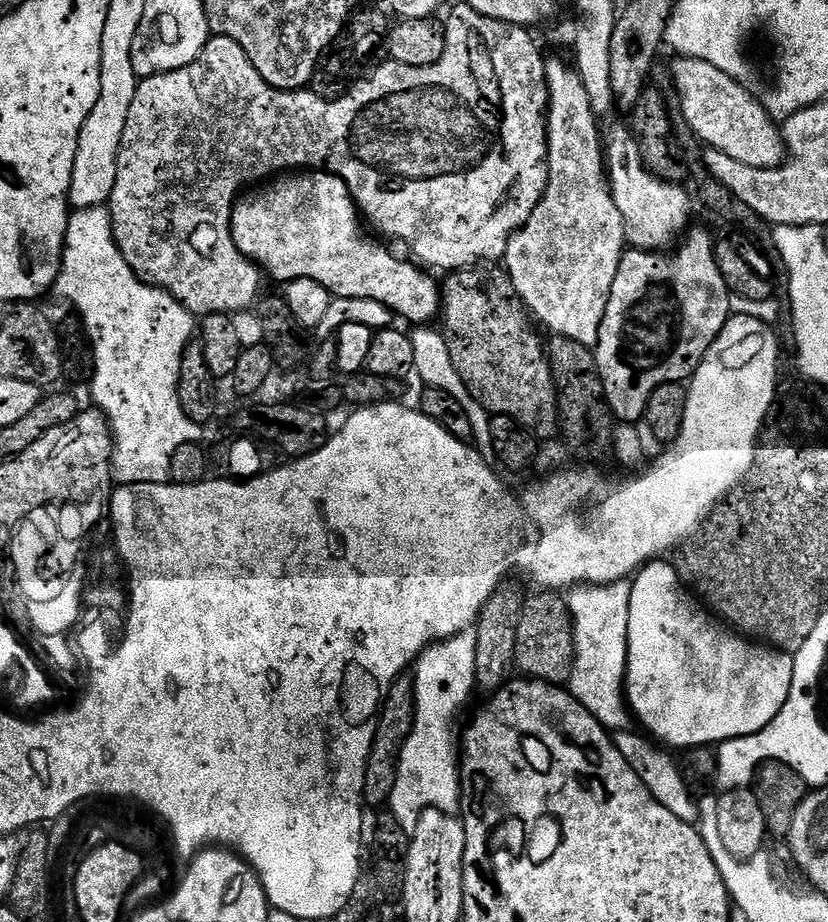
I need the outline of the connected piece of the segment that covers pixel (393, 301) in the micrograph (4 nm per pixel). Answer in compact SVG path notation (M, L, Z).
M304 170L287 178L273 179L268 186L265 192L258 193L244 209L241 207L235 213L230 235L236 239L237 249L240 247L250 256L248 258L259 262L265 269L277 268L285 276L285 281L317 280L337 297L377 300L391 308L399 317L409 316L416 320L412 322L417 325L424 326L432 322L436 316L435 282L422 269L399 260L394 253L379 248L374 241L367 240L360 233L360 216L356 213L358 204L354 196L348 193L349 181L323 170Z

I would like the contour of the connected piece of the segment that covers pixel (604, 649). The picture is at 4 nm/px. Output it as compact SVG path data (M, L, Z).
M620 581L609 585L579 585L566 596L574 621L573 643L579 654L568 677L568 690L610 730L632 721L624 685L628 672L631 590L629 581Z

